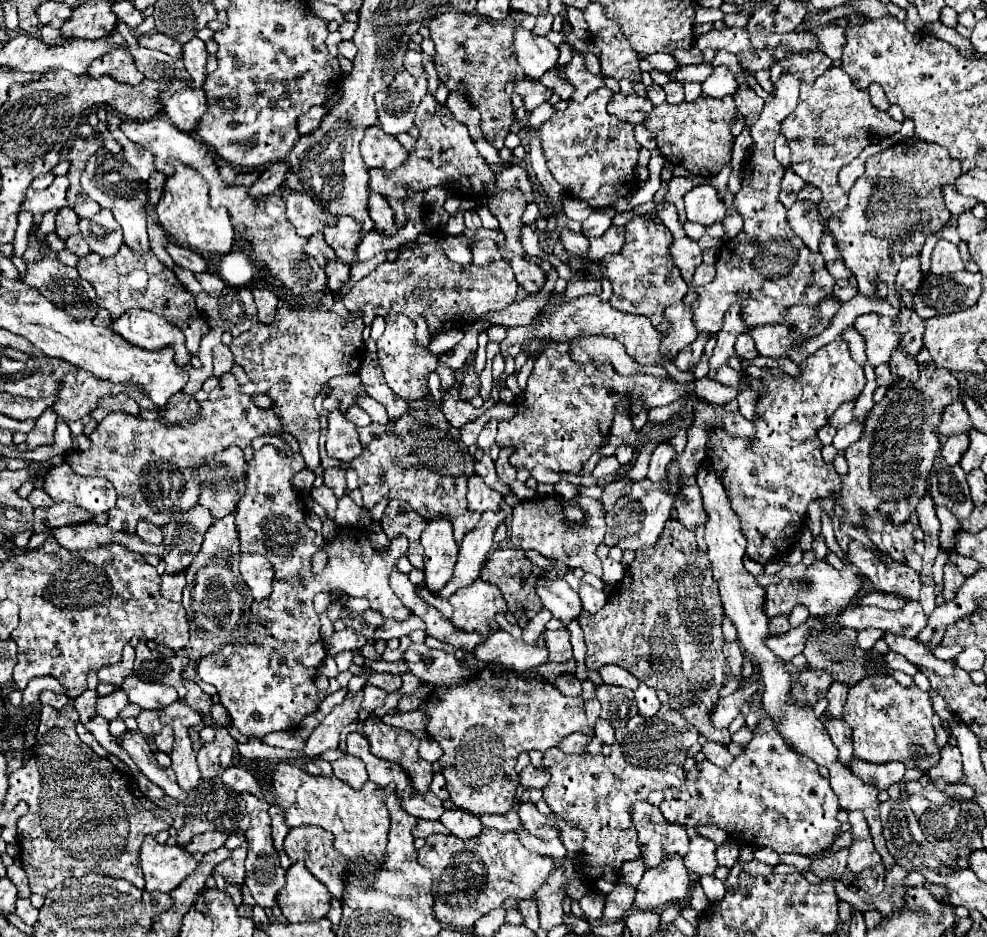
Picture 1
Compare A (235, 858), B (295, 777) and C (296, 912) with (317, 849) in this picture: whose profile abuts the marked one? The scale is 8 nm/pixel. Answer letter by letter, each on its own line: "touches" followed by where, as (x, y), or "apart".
A: apart
B: touches (324, 830)
C: touches (315, 877)

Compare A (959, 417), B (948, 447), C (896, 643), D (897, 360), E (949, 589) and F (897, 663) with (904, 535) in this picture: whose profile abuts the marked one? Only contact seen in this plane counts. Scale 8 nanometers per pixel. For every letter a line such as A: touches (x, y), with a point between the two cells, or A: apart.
A: touches (940, 416)
B: touches (939, 446)
C: apart
D: touches (918, 374)
E: apart
F: apart

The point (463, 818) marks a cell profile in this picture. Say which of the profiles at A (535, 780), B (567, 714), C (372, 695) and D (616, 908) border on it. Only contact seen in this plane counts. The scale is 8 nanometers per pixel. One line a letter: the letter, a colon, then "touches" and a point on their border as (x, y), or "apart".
A: apart
B: touches (467, 811)
C: apart
D: apart

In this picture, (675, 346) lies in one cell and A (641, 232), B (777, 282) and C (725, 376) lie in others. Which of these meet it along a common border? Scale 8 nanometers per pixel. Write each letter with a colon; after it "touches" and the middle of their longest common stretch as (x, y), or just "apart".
A: touches (669, 306)
B: touches (693, 318)
C: apart

